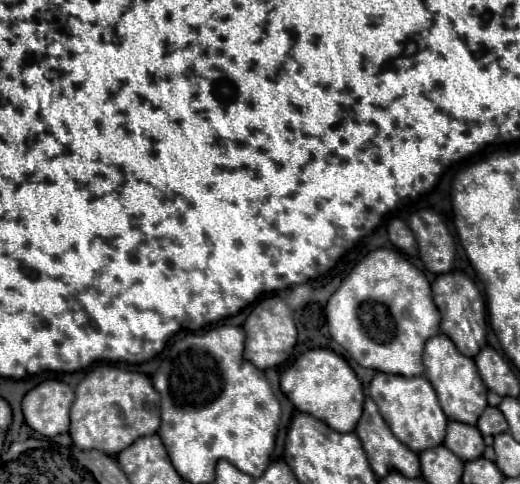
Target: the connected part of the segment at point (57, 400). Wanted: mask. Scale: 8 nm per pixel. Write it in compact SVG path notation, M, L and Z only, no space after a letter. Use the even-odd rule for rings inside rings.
M46 379L30 389L22 399L24 419L40 435L54 437L66 433L70 427L70 407L74 403L74 391L60 379Z

